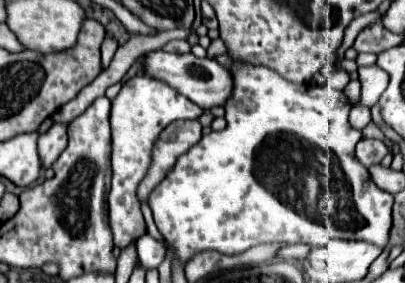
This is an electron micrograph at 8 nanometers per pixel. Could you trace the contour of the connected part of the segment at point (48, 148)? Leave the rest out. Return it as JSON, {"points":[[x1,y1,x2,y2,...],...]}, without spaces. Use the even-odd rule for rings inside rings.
{"points":[[54,124,46,134,42,134,38,138,38,154,40,154,40,162,42,162,42,172,46,168,50,168,58,156,62,154,62,150,66,148,66,140,68,140,68,134,66,134,66,124,58,126]]}

